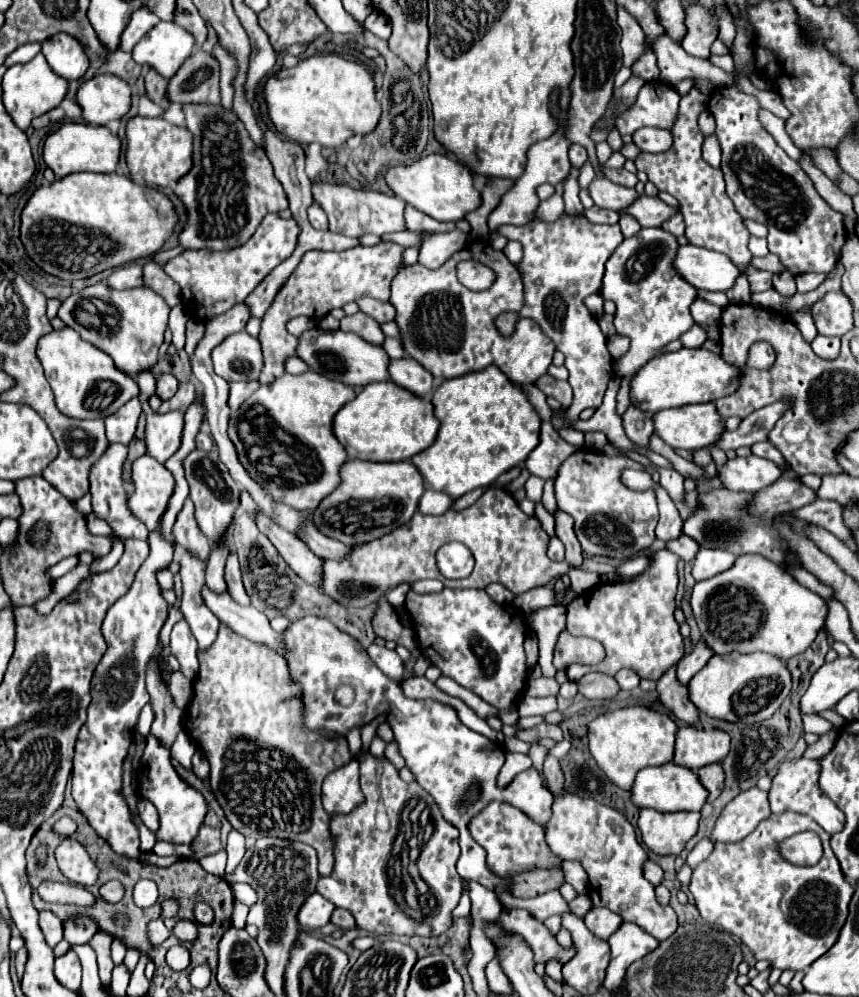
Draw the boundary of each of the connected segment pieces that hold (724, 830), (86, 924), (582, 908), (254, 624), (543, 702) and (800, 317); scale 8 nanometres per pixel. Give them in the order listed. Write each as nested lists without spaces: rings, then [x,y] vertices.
[[[756,786],[750,790],[744,790],[742,794],[732,798],[720,814],[722,816],[716,820],[710,838],[716,844],[740,842],[758,826],[760,820],[770,816],[768,794]]]
[[[76,918],[76,920],[64,922],[64,938],[72,946],[88,942],[94,936],[94,932],[96,932],[96,926],[90,918]]]
[[[578,894],[578,896],[569,903],[569,908],[576,914],[576,916],[584,918],[586,912],[592,908],[592,900],[590,900],[588,894]]]
[[[206,584],[200,590],[200,596],[202,600],[206,600],[204,604],[218,616],[218,620],[230,626],[234,632],[240,632],[242,636],[248,636],[254,642],[264,642],[278,654],[284,654],[282,634],[276,634],[270,628],[270,622],[262,612],[258,612],[252,606],[242,606],[234,602],[234,598],[228,592],[214,592]]]
[[[522,696],[518,702],[520,716],[542,716],[552,710],[556,710],[556,696],[546,696],[546,698]]]
[[[806,310],[806,312],[794,312],[792,316],[790,316],[790,320],[798,326],[798,330],[802,332],[802,336],[804,336],[804,340],[806,342],[812,342],[814,338],[816,338],[816,326],[814,326],[814,318],[812,318],[812,312],[810,310]]]

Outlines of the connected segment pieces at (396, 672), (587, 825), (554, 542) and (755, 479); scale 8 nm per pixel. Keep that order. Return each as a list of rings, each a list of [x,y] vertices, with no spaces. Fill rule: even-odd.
[[[370,644],[368,646],[368,656],[374,660],[374,664],[390,678],[402,682],[404,676],[404,662],[400,660],[400,656],[396,654],[396,650],[388,650],[386,646],[376,646]]]
[[[564,792],[554,796],[552,818],[546,824],[548,846],[564,860],[579,861],[590,878],[596,906],[604,906],[622,916],[624,922],[642,926],[658,940],[666,940],[678,928],[678,918],[670,906],[660,906],[654,896],[654,886],[644,878],[646,850],[638,844],[634,826],[614,808]]]
[[[552,538],[552,540],[550,540],[550,546],[548,546],[548,558],[550,558],[550,560],[556,560],[556,562],[564,560],[564,546],[560,544],[558,538]]]
[[[748,456],[748,458],[734,458],[728,460],[718,472],[722,484],[734,492],[758,492],[770,484],[774,484],[782,470],[778,464],[766,458]]]

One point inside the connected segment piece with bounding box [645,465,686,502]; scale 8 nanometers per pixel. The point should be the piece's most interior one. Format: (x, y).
(670, 480)

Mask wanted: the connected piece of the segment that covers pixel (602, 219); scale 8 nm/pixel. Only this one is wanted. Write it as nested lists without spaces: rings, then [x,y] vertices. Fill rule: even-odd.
[[[592,206],[590,210],[584,210],[584,216],[594,222],[594,224],[618,224],[620,214],[618,212],[608,212],[608,210],[600,210],[596,206]]]

